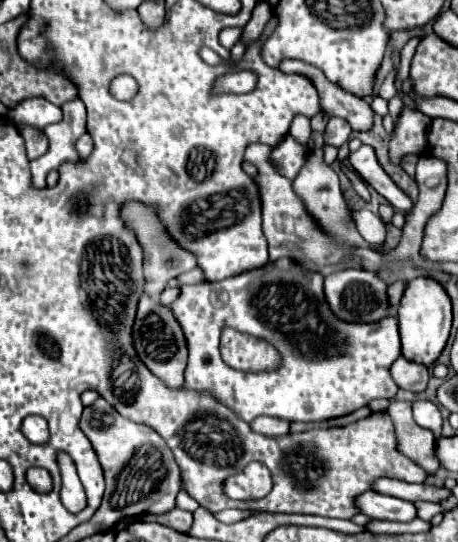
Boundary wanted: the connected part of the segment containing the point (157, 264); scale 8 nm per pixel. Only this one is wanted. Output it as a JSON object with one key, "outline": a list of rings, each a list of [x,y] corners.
{"outline":[[[129,200],[127,204],[123,204],[121,208],[121,218],[125,222],[125,226],[137,236],[141,248],[143,248],[143,266],[151,268],[153,270],[147,270],[147,280],[145,280],[145,286],[143,286],[143,292],[149,294],[149,296],[159,296],[159,292],[165,288],[167,280],[171,278],[177,278],[181,272],[185,270],[191,270],[197,266],[197,258],[193,252],[187,252],[185,248],[181,248],[173,238],[171,234],[167,232],[165,224],[161,222],[159,218],[159,212],[153,210],[153,206],[147,206],[147,204],[141,204],[141,202],[133,202]]]}

